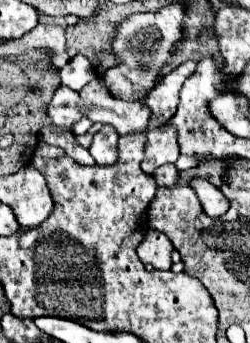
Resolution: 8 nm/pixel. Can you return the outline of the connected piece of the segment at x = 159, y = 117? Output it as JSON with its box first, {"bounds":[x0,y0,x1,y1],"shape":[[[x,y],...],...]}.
{"bounds":[142,61,197,129],"shape":[[[194,61],[182,63],[178,69],[168,73],[162,83],[158,83],[148,97],[142,102],[152,109],[152,119],[148,123],[148,129],[154,129],[166,121],[172,119],[174,109],[178,105],[178,93],[182,89],[182,83],[196,71],[197,64]]]}

